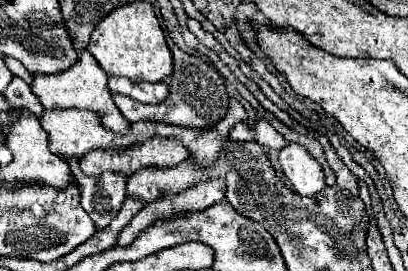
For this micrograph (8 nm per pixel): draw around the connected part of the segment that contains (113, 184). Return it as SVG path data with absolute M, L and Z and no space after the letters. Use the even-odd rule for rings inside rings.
M81 169L75 173L75 177L79 177L83 209L95 221L97 229L107 227L109 221L119 213L129 177L125 173L101 173L89 177Z

